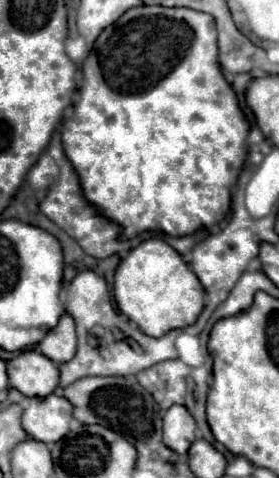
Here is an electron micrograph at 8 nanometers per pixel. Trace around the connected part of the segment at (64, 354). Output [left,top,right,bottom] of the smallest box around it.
[39,315,77,363]

